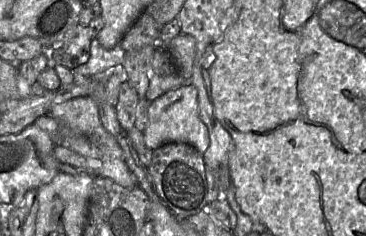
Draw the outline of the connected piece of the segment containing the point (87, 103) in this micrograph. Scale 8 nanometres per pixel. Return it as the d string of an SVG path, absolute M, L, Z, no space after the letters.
M91 96L76 97L57 104L48 114L59 123L59 130L55 134L56 145L70 148L86 158L100 160L102 163L98 174L100 177L109 178L125 188L138 186L134 175L124 160L123 150L117 138L103 128L98 106Z

